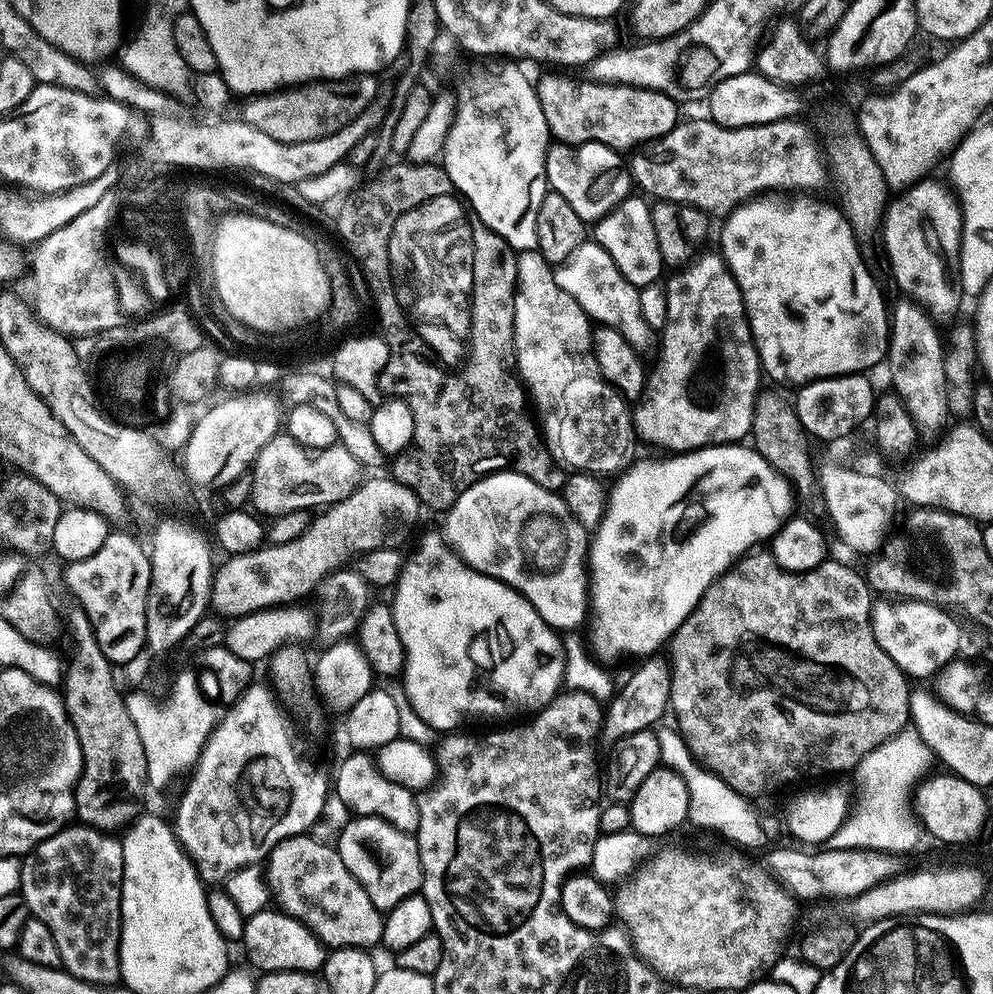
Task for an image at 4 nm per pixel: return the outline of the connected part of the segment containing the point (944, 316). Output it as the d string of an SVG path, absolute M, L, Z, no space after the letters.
M925 178L918 184L905 188L899 193L900 196L891 201L888 210L884 214L882 225L882 241L884 250L888 254L888 264L892 267L892 276L896 284L901 288L901 293L907 294L915 300L921 308L936 322L942 320L957 319L956 311L962 301L962 289L960 287L960 227L963 217L959 203L947 187L943 188L933 178Z

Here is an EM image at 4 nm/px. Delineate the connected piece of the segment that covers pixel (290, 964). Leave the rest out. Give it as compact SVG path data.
M272 906L245 919L242 947L253 964L251 967L260 968L261 973L282 970L319 973L324 967L326 945L303 922Z

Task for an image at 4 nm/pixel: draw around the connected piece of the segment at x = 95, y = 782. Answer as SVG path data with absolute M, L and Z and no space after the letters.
M73 610L66 618L72 622L76 656L63 673L62 695L84 751L84 773L76 786L76 816L79 823L89 828L116 834L141 815L144 788L149 787L146 753L136 720L127 708L125 693L120 693L116 685L114 666L102 654L86 614Z

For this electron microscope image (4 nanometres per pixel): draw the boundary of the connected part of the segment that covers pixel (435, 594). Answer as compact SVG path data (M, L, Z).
M428 532L421 538L420 545L412 552L412 557L403 561L392 594L390 603L394 614L394 626L398 630L398 638L402 638L404 647L402 683L408 699L407 707L437 733L448 734L459 729L456 727L463 722L464 716L516 716L524 711L535 714L561 691L564 684L564 641L561 633L542 619L538 610L534 610L534 606L521 592L515 592L509 584L503 584L502 581L471 568L443 535L440 537L436 532Z

